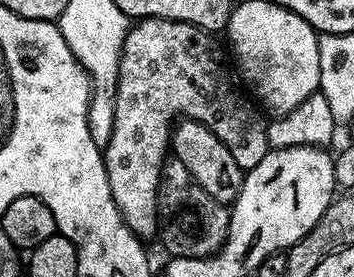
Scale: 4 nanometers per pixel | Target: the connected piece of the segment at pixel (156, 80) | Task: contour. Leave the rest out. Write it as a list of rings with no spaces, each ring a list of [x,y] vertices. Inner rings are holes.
[[[144,18],[136,21],[125,36],[119,61],[113,128],[102,151],[113,200],[125,224],[141,240],[151,237],[154,239],[159,229],[159,178],[162,176],[164,163],[169,158],[171,132],[176,120],[192,118],[195,122],[205,124],[205,128],[209,128],[209,132],[213,132],[213,136],[217,136],[217,140],[221,140],[221,144],[225,144],[225,148],[233,152],[233,160],[237,160],[244,172],[257,168],[257,164],[261,164],[261,160],[265,160],[267,155],[268,119],[249,97],[248,91],[237,81],[224,47],[219,47],[215,38],[214,33],[197,28],[193,24],[168,18]]]

